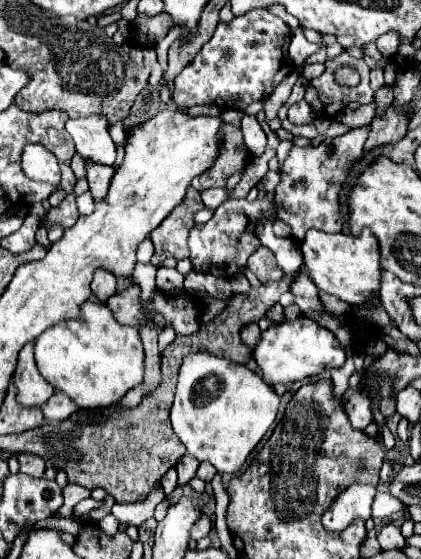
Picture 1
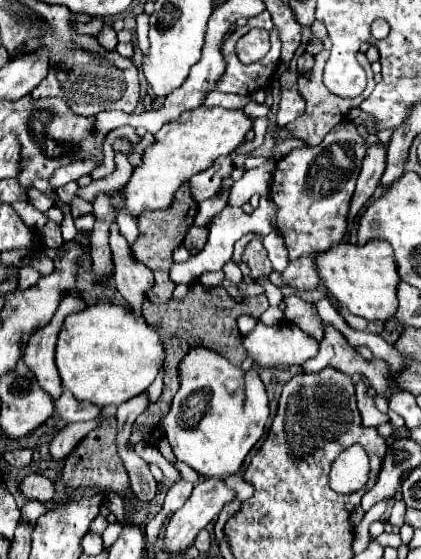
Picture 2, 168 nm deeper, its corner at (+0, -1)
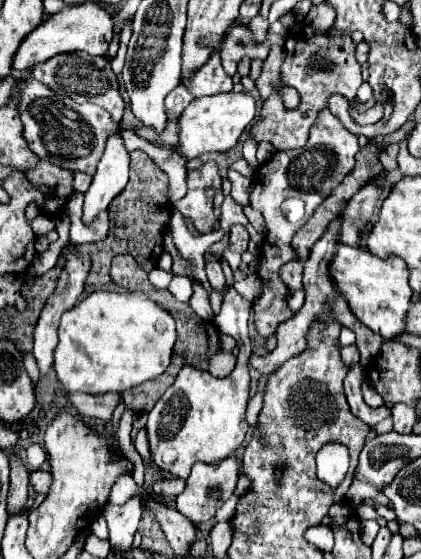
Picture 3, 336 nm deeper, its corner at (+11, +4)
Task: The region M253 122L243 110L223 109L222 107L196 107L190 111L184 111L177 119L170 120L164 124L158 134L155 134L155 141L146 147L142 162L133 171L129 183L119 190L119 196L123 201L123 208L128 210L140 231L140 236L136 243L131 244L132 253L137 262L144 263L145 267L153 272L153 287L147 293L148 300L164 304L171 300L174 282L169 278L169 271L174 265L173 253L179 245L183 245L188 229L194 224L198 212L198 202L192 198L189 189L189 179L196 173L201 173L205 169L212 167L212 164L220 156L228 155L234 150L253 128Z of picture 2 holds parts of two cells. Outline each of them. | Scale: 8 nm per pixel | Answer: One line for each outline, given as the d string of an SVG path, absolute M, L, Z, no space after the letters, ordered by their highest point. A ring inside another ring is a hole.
M200 106L184 111L177 119L164 124L155 134L154 143L146 147L142 162L134 169L129 183L119 190L123 208L134 220L138 220L144 211L168 210L183 183L212 167L220 156L230 156L230 152L244 141L246 133L253 129L252 126L252 119L240 109Z
M189 182L183 185L176 191L172 206L168 210L159 211L144 211L138 217L137 225L140 231L140 236L136 243L131 244L132 253L137 262L144 263L145 267L153 272L153 287L147 293L148 300L164 304L171 300L174 282L169 278L169 271L174 265L173 253L179 245L183 245L188 229L194 224L196 214L198 212L198 202L192 198Z

